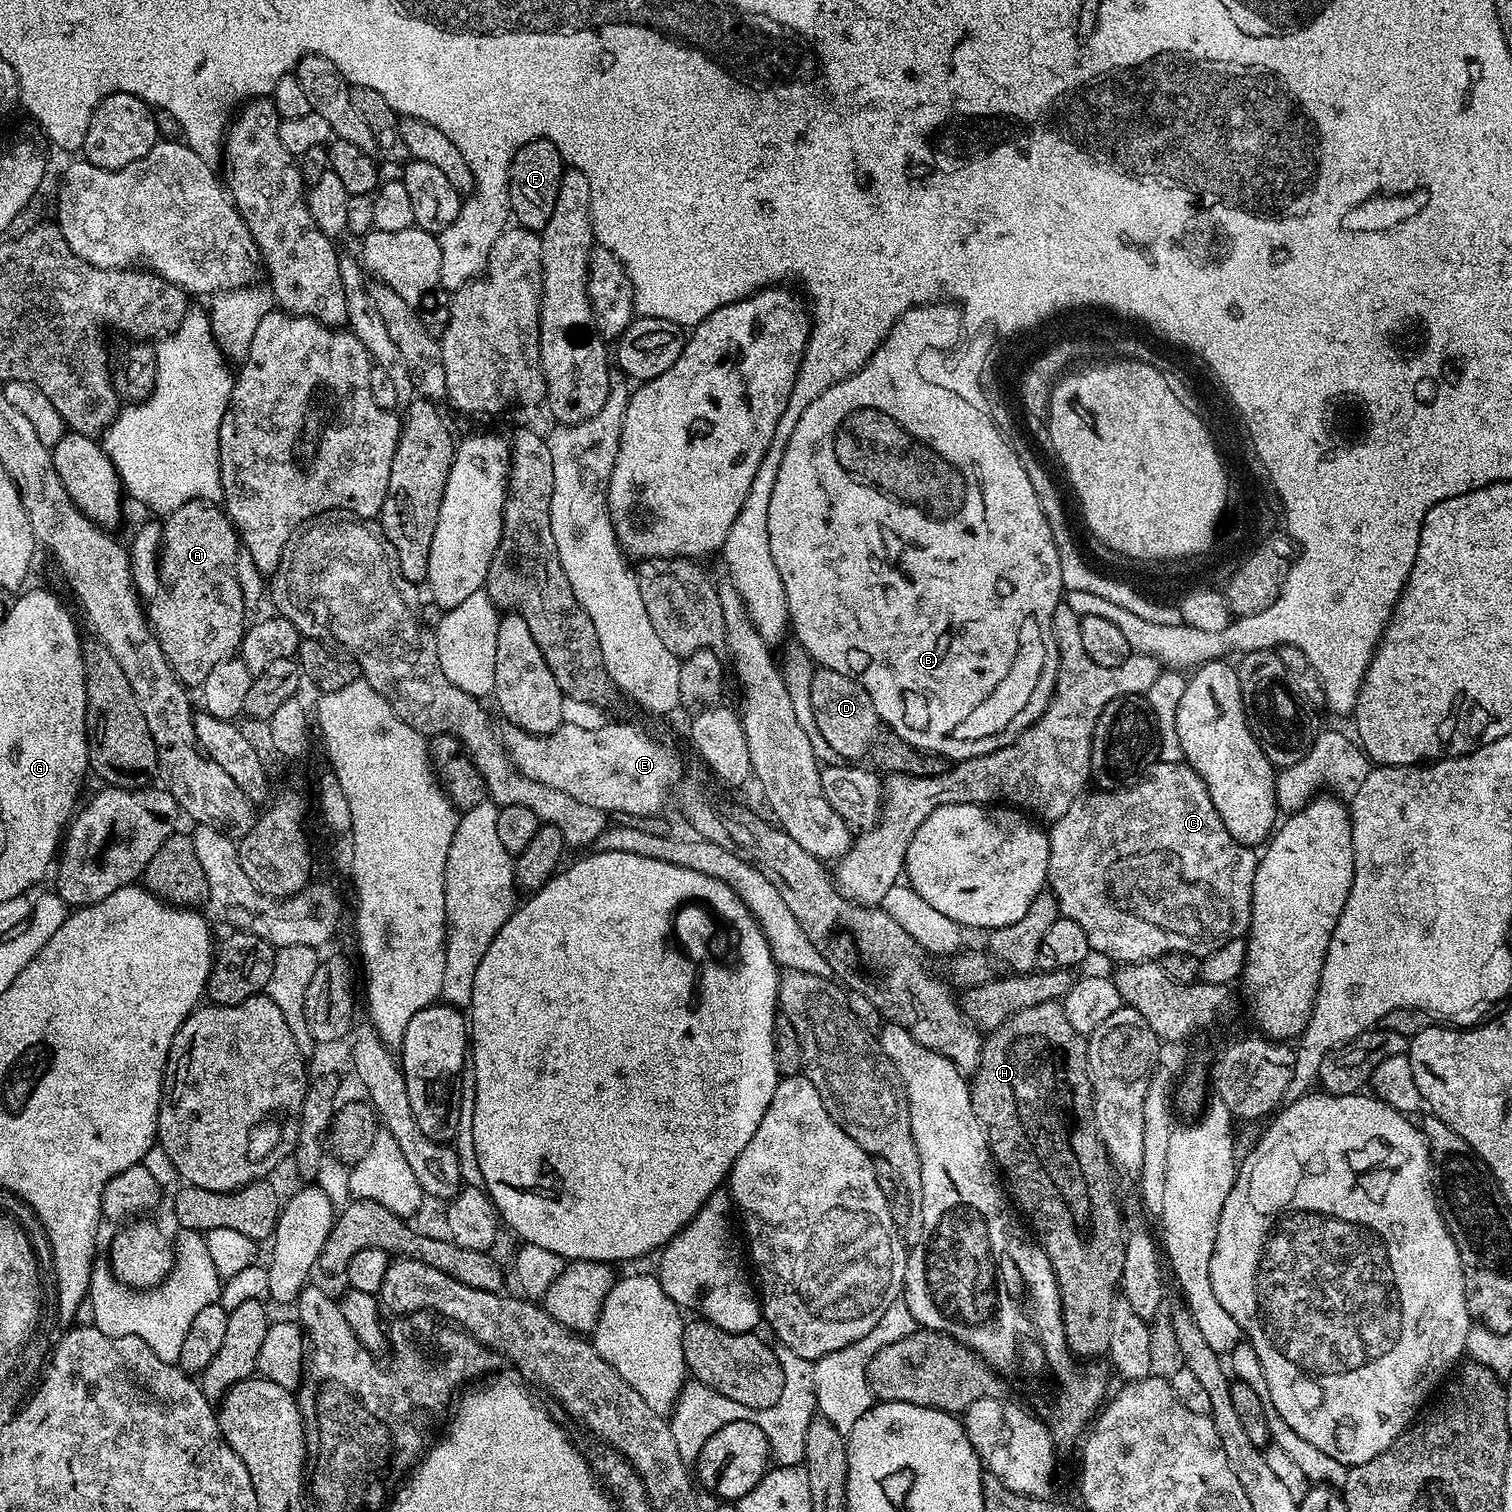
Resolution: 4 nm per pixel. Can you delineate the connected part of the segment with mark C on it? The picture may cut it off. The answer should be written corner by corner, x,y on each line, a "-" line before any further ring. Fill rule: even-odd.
1156,762
1139,779
1125,787
1092,791
1085,791
1074,798
1074,802
1070,802
1070,810
1066,810
1066,814
1062,814
1051,825
1048,832
1047,887
1059,903
1061,916
1078,922
1078,926
1086,930
1088,947
1093,953
1101,952
1120,964
1137,964
1143,960
1159,961
1168,952
1185,952
1203,958
1218,950
1218,946
1226,946
1226,942
1239,940
1245,935
1248,921
1252,918
1252,887
1258,856
1249,845
1238,842
1232,837
1230,830
1222,826
1222,818
1218,818
1218,810
1214,810
1214,802
1210,802
1210,794
1202,778
1198,778
1198,774
1188,763

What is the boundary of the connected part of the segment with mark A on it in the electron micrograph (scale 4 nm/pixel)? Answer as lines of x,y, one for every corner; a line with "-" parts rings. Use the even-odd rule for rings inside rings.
207,500
186,502
186,506
178,506
178,510
167,513
165,520
168,521
162,524
164,544
160,548
160,585
158,594
147,601
146,619
181,684
199,686
218,662
231,660
237,655
240,640
244,637
246,605
236,569
236,558
242,551
242,544
228,513

